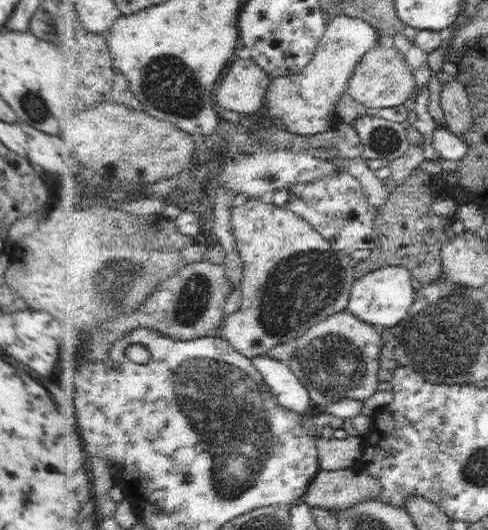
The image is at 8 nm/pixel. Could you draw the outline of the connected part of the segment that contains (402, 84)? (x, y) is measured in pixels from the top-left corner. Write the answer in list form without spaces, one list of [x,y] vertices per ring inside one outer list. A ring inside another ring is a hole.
[[[385,43],[382,46],[376,46],[357,68],[357,73],[352,77],[349,87],[349,94],[356,101],[372,107],[374,110],[380,108],[394,109],[397,106],[406,104],[410,96],[416,90],[415,71],[408,66],[406,55],[402,54],[398,48]]]

